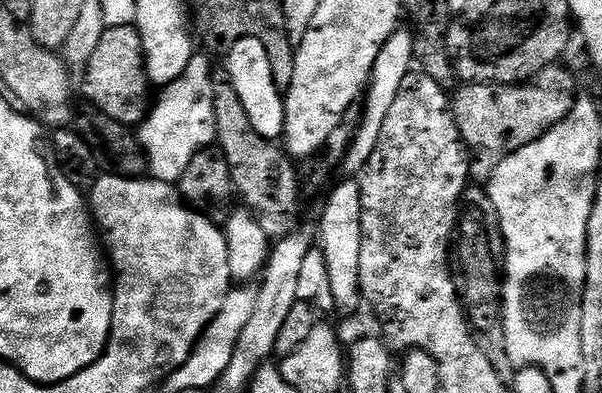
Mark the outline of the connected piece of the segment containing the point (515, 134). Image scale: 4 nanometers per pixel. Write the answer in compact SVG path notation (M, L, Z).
M549 65L533 80L520 85L465 83L457 94L452 94L453 117L469 154L469 171L474 182L488 182L503 159L527 147L527 143L535 143L573 110L579 97L577 81L563 66Z

